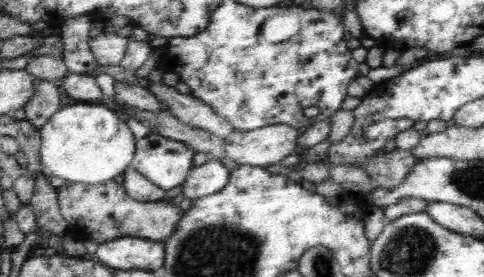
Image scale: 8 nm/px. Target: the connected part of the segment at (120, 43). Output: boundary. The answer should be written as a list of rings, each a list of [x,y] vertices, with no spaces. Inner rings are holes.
[[[109,28],[91,36],[88,42],[99,66],[117,66],[127,51],[128,38],[117,35],[115,30]]]

